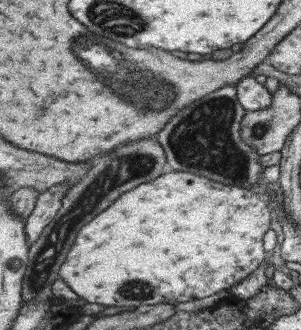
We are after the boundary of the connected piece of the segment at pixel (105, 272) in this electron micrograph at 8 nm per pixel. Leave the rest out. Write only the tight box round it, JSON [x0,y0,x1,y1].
[62,171,275,307]

